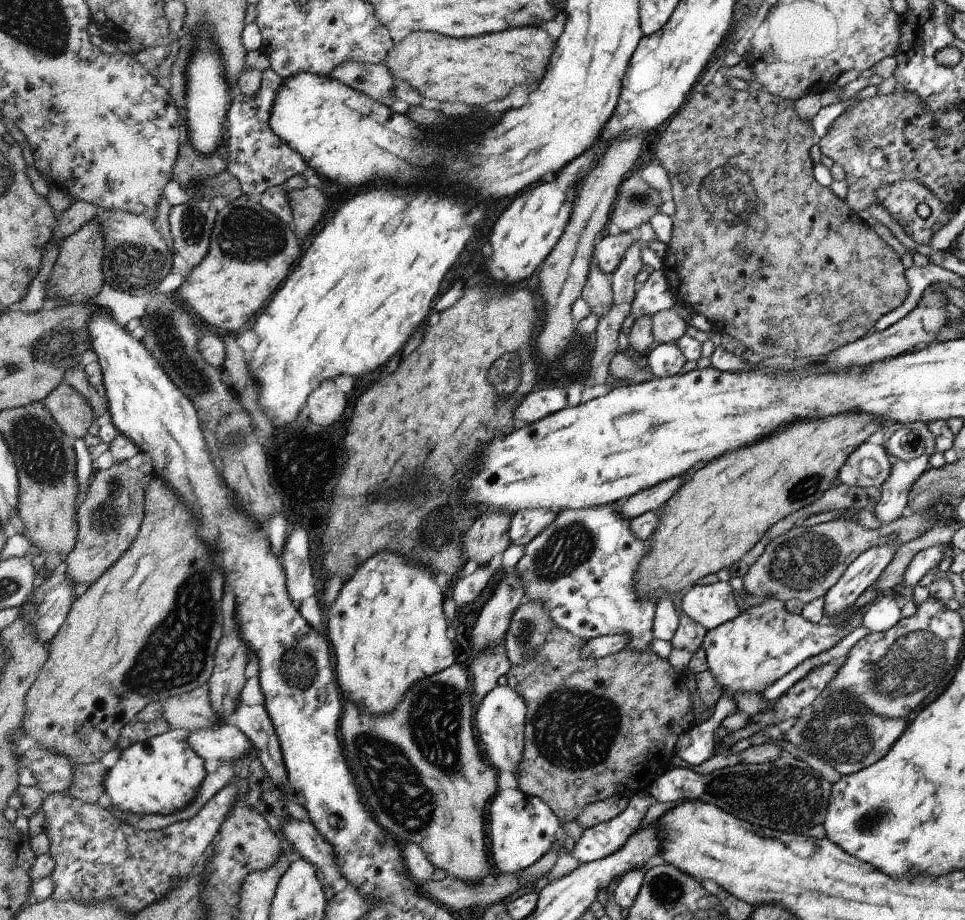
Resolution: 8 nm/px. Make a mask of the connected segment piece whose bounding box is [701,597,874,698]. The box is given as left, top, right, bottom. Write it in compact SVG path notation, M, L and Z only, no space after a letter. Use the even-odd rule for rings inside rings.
M767 597L759 606L750 607L743 612L740 611L740 614L734 620L707 630L701 645L706 652L707 669L714 674L716 682L722 686L723 696L734 698L738 692L762 693L767 686L774 684L776 680L782 678L784 674L788 674L790 670L794 670L798 664L802 664L804 660L820 654L823 650L830 650L842 638L853 632L858 626L862 626L862 618L864 618L866 610L874 604L874 602L870 602L870 604L862 606L850 620L846 620L842 624L832 622L812 624L804 616L788 612L784 603L785 601L781 601L778 597Z

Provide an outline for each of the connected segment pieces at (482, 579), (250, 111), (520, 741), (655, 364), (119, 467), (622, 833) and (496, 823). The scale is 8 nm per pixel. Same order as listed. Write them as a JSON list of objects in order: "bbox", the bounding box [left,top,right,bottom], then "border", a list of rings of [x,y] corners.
[{"bbox":[452,564,494,608],"border":[[[486,564],[486,566],[478,566],[469,576],[461,575],[457,578],[453,582],[454,587],[452,588],[452,598],[456,602],[457,608],[464,608],[470,602],[474,602],[482,589],[490,582],[494,572],[494,568]]]},{"bbox":[227,68,308,197],"border":[[[271,68],[262,72],[260,90],[254,98],[236,96],[232,108],[228,110],[227,171],[240,181],[240,188],[246,197],[259,197],[267,188],[282,185],[291,176],[304,174],[308,164],[294,152],[284,140],[280,140],[271,127],[272,104],[277,101],[279,89],[283,87],[283,77]]]},{"bbox":[474,685,527,772],"border":[[[508,685],[496,686],[484,698],[476,702],[474,724],[478,742],[485,760],[494,766],[497,772],[518,772],[518,764],[524,754],[524,732],[527,706],[525,700],[518,697]]]},{"bbox":[647,343,686,378],"border":[[[662,343],[651,352],[647,353],[647,368],[656,378],[666,378],[678,375],[686,363],[684,354],[676,343]]]},{"bbox":[63,462,146,591],"border":[[[115,462],[110,468],[96,467],[94,481],[89,485],[86,499],[78,508],[78,540],[74,552],[70,552],[63,561],[66,564],[66,576],[74,582],[81,591],[90,588],[132,546],[136,536],[139,535],[143,524],[144,499],[146,498],[144,486],[144,473],[135,466],[128,466],[127,462]]]},{"bbox":[571,792,654,863],"border":[[[637,792],[631,795],[628,808],[622,814],[585,829],[571,855],[582,863],[589,863],[618,852],[636,832],[654,802],[650,793]]]},{"bbox":[486,787,560,874],"border":[[[518,787],[498,790],[487,809],[486,831],[491,863],[501,873],[518,874],[540,860],[557,840],[560,820],[540,798],[530,796]]]}]

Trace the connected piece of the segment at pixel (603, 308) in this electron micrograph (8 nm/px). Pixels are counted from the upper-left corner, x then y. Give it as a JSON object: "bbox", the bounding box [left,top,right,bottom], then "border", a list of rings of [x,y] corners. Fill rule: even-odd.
{"bbox":[581,261,614,320],"border":[[[594,261],[590,264],[590,272],[588,272],[581,297],[590,306],[591,312],[594,312],[598,320],[612,308],[614,296],[612,296],[611,274],[604,274],[600,268],[596,268]]]}

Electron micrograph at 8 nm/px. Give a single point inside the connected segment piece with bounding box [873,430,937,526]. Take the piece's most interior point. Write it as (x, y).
(894, 492)

